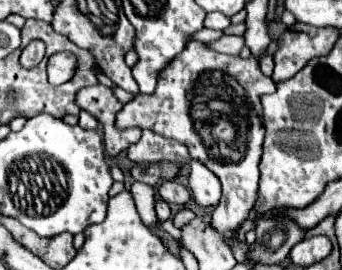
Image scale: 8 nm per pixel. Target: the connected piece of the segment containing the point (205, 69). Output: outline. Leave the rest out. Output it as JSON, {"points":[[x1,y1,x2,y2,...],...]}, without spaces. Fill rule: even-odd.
{"points":[[190,40,186,44,186,50,182,50,182,54,178,54,178,58,174,58,174,62,166,66,166,70,162,70,156,92,134,96,134,100,130,100,116,116,116,124,120,126,120,130,138,126,142,130,152,130,160,136,172,138,188,146,190,156,206,164,220,178,222,198,212,212,212,226,224,236,230,236,248,218,250,210,254,208,256,194,258,194,258,176,260,176,258,162,262,156,262,140,264,140,260,96,276,90,276,84,262,84,262,76,248,78,248,62,250,66,256,66,254,56,250,60,244,60,240,56,228,56,228,54,210,50,210,46,204,42],[230,78,238,86,230,86]]}

